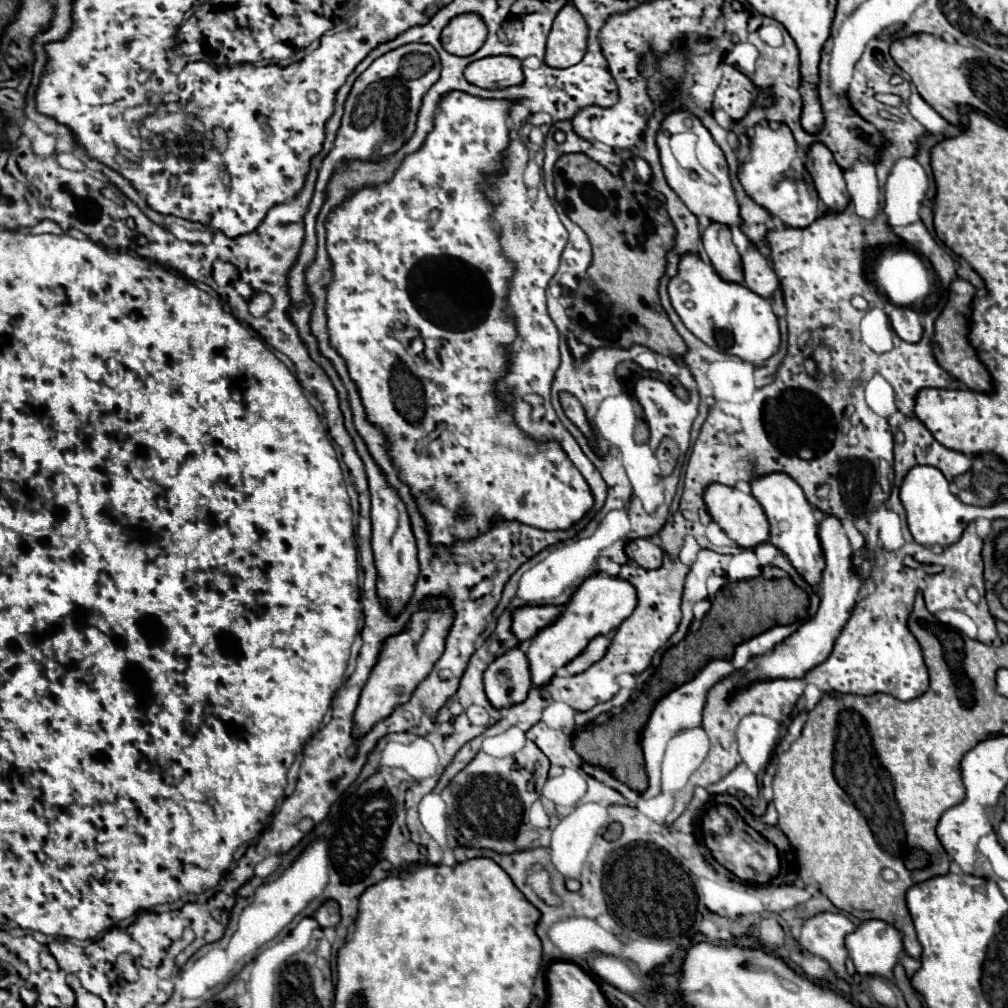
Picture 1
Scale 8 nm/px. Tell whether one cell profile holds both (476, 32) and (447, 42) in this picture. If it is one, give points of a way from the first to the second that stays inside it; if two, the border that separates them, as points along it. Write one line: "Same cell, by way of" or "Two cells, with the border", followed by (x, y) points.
Same cell, by way of (464, 48)

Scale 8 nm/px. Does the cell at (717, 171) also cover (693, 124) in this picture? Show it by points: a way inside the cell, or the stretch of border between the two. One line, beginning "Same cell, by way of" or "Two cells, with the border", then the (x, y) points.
Same cell, by way of (716, 171), (707, 148)

